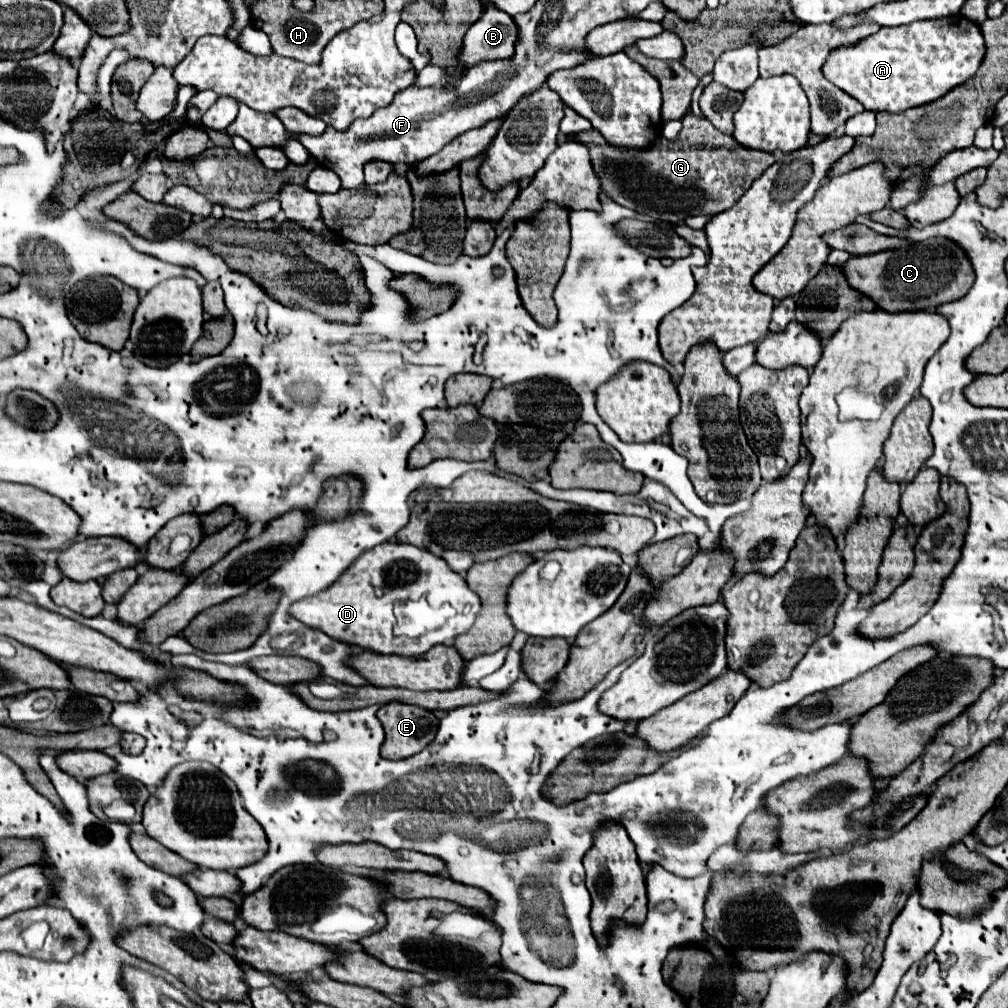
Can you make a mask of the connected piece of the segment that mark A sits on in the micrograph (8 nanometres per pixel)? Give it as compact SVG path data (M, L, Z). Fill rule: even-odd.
M962 15L932 19L932 21L912 21L900 27L880 27L876 35L856 41L854 45L840 45L830 51L822 73L838 89L846 91L850 97L860 101L868 111L888 111L902 113L906 109L926 105L934 99L940 99L950 89L968 81L980 67L984 59L984 37L980 27Z

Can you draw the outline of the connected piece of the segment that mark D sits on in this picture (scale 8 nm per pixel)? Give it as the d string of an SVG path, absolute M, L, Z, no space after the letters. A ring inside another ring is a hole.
M388 541L364 551L326 591L320 591L312 597L292 603L288 615L304 623L306 627L318 629L328 637L348 645L356 645L380 655L394 653L404 657L416 657L426 653L430 647L438 643L452 645L456 635L472 627L478 611L480 611L478 595L470 591L470 587L464 583L464 577L454 573L444 563L444 559L432 555L430 551L418 549L414 545ZM422 595L438 597L440 603L450 603L456 609L452 631L430 631L430 633L422 633L416 639L394 637L392 633L394 601L402 601L402 603L408 599L414 601L420 599Z

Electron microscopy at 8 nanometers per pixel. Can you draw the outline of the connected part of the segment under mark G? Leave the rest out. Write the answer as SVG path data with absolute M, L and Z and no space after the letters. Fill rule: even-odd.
M694 113L684 117L684 129L678 141L670 143L664 137L660 137L648 149L622 149L622 147L612 147L606 141L590 143L590 135L600 135L600 133L590 129L578 133L576 139L580 139L590 147L592 165L602 181L602 191L608 193L616 203L652 217L652 221L666 221L674 225L684 223L684 219L690 215L700 215L700 213L716 215L730 209L750 189L752 181L758 179L776 161L774 155L768 155L764 151L748 151L746 147L736 145L736 141L730 135L720 133L708 119L698 117Z

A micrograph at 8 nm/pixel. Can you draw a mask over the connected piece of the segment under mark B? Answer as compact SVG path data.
M488 7L482 17L466 31L458 53L460 67L472 67L482 61L510 59L516 41L516 23L510 15Z

